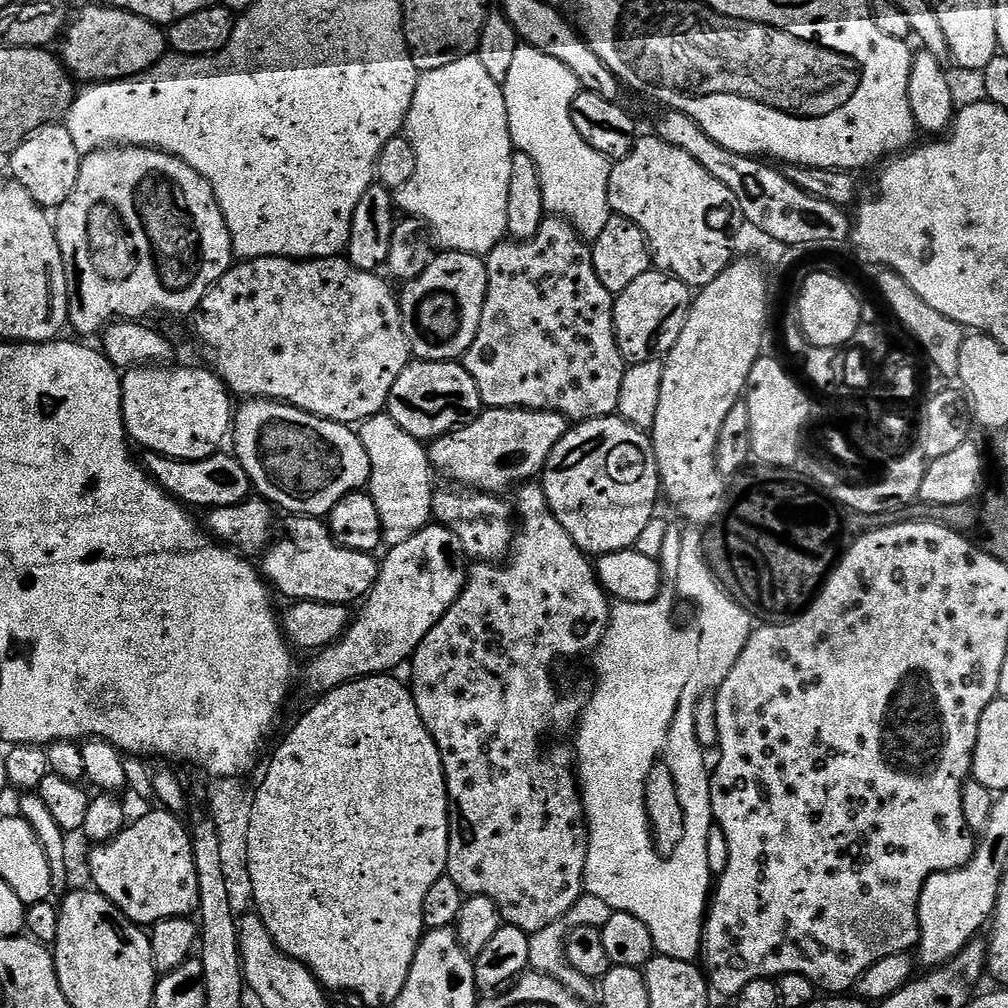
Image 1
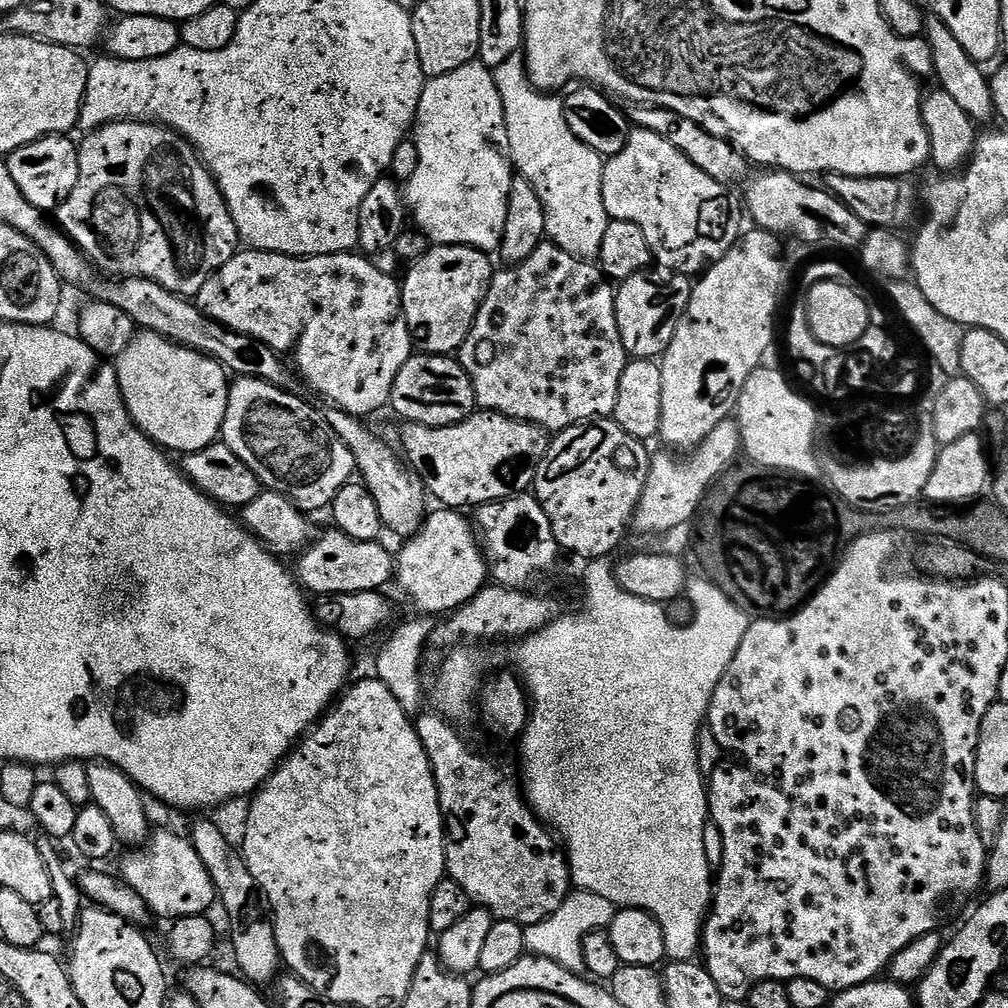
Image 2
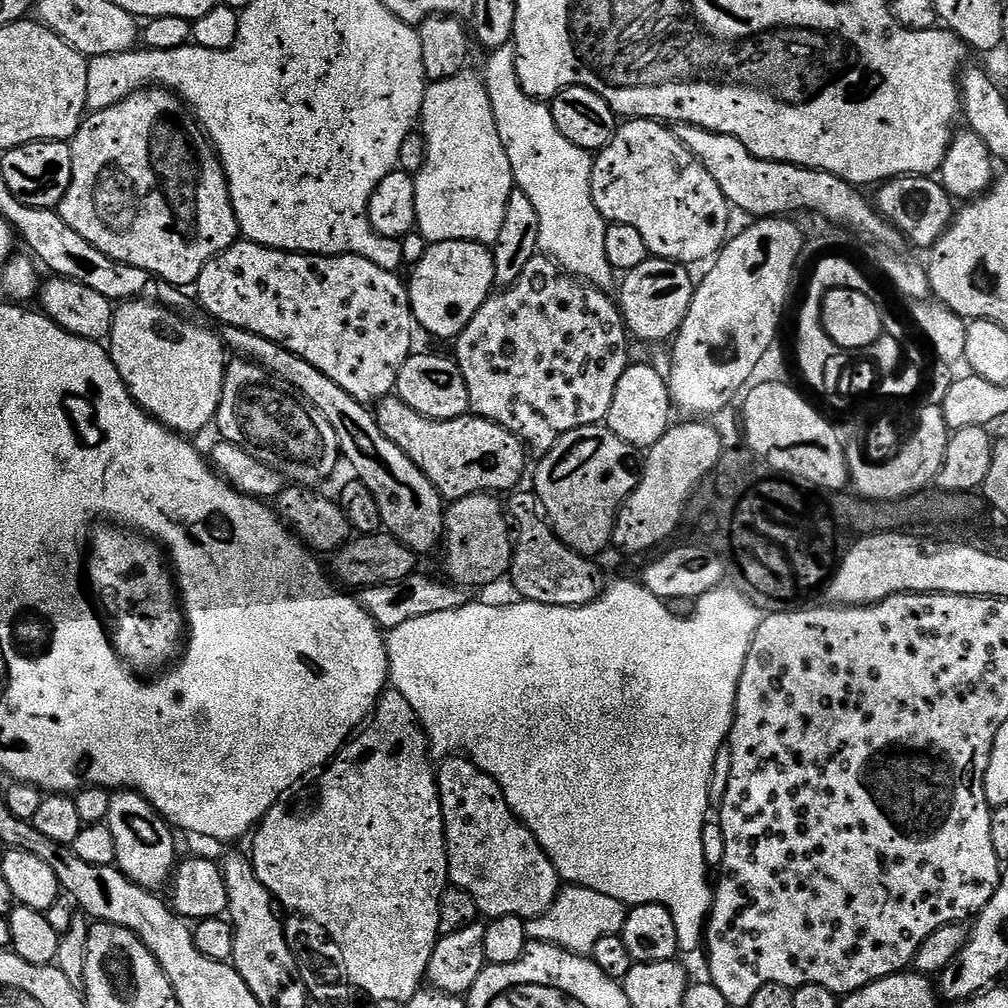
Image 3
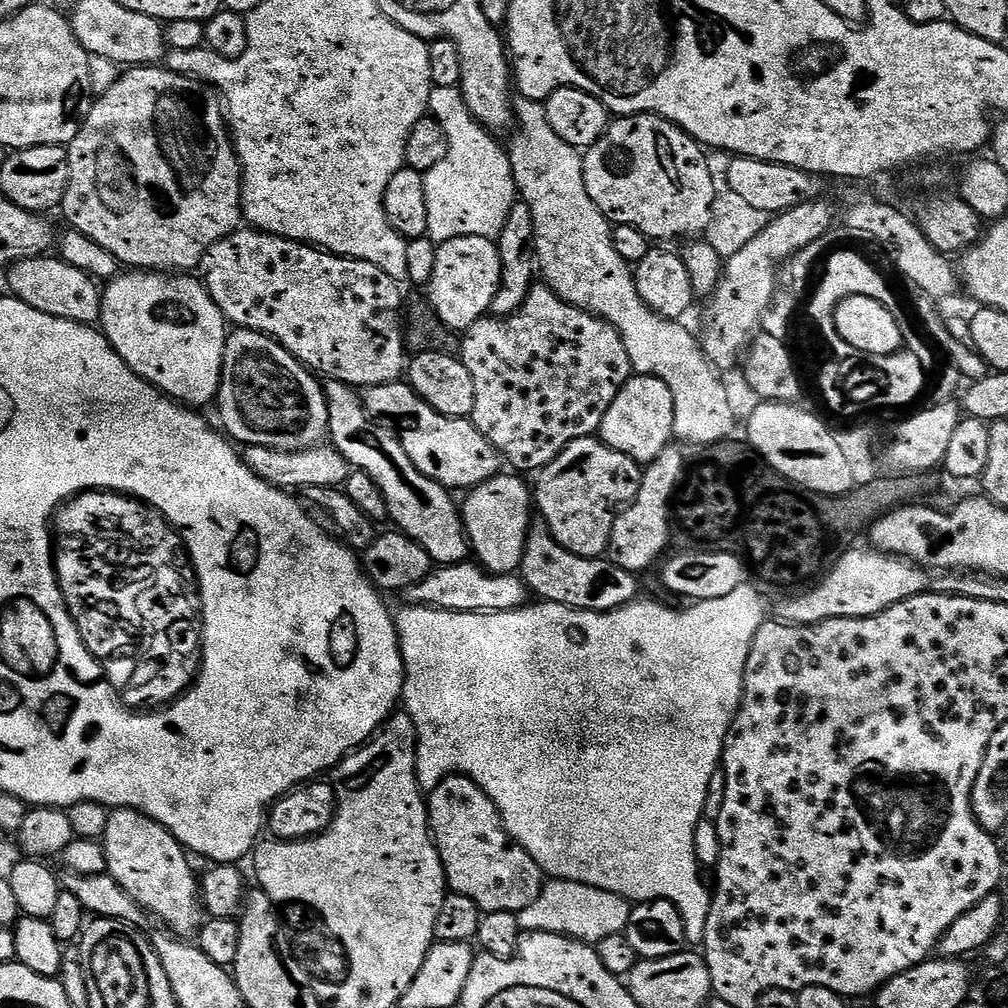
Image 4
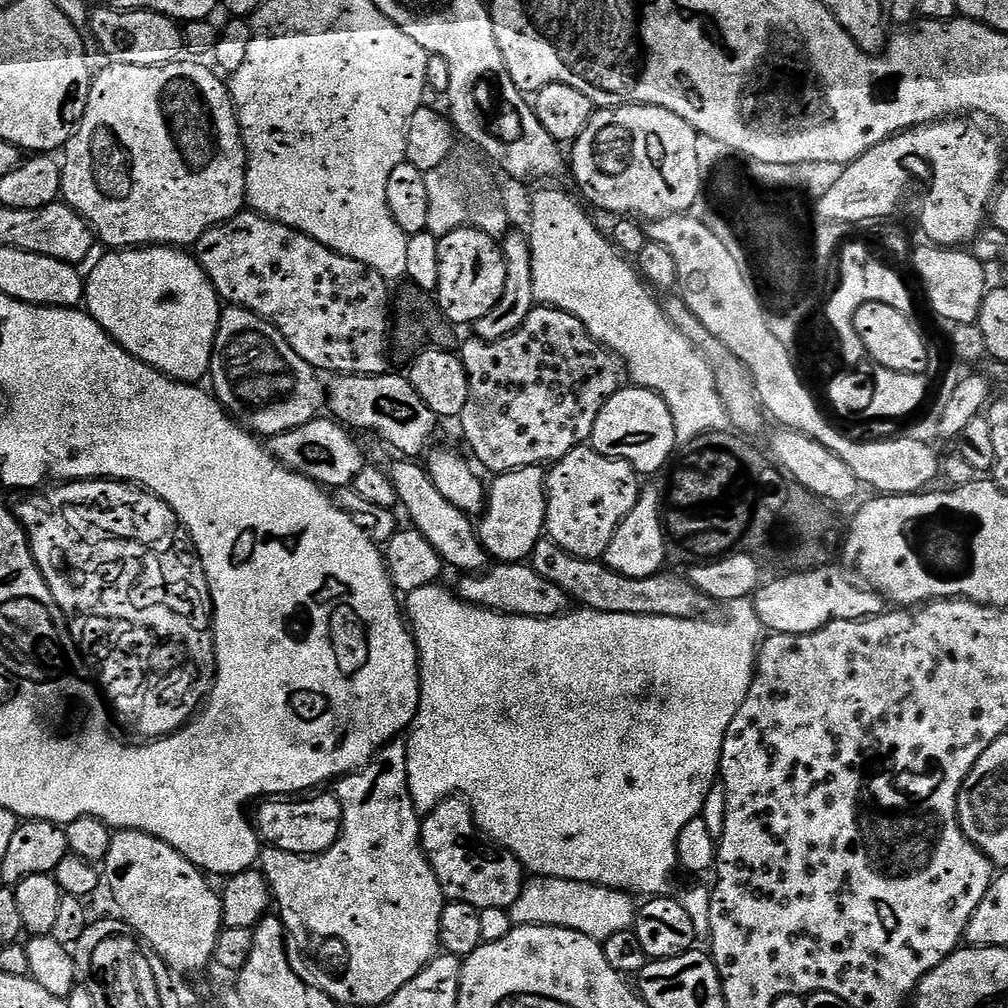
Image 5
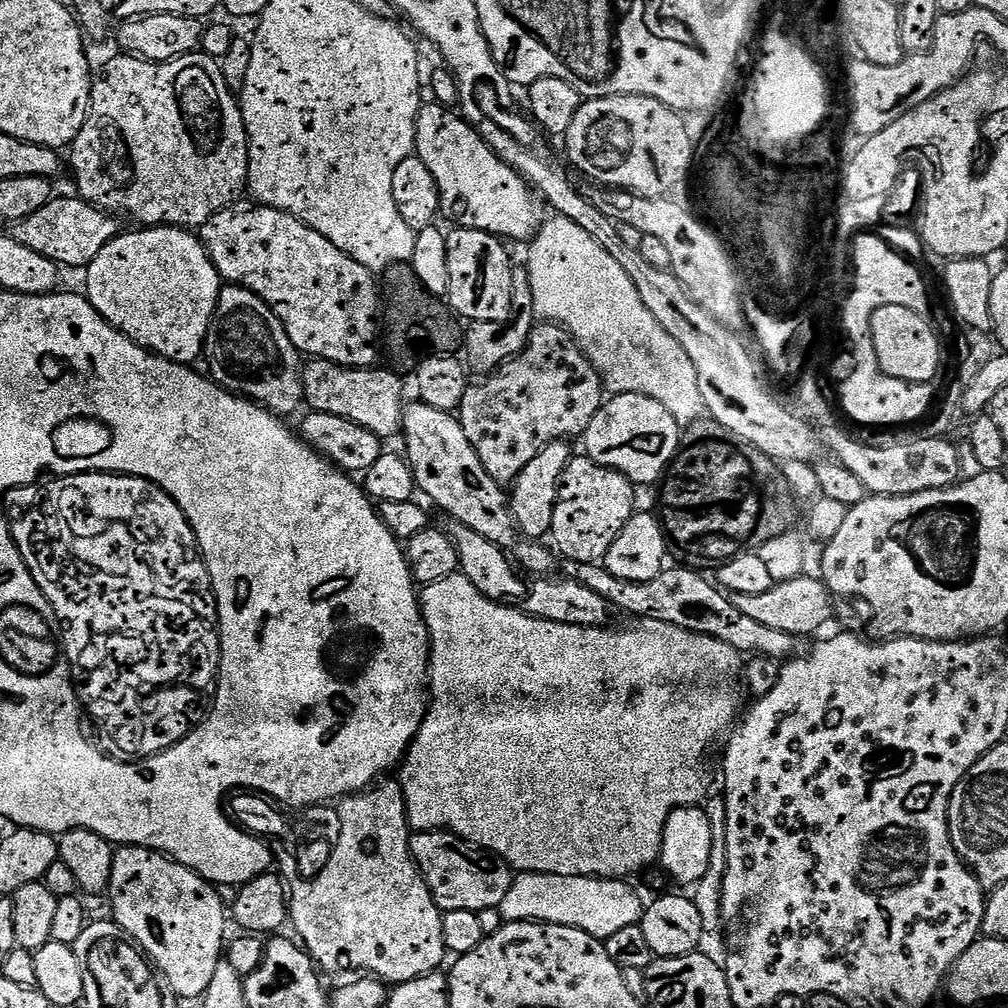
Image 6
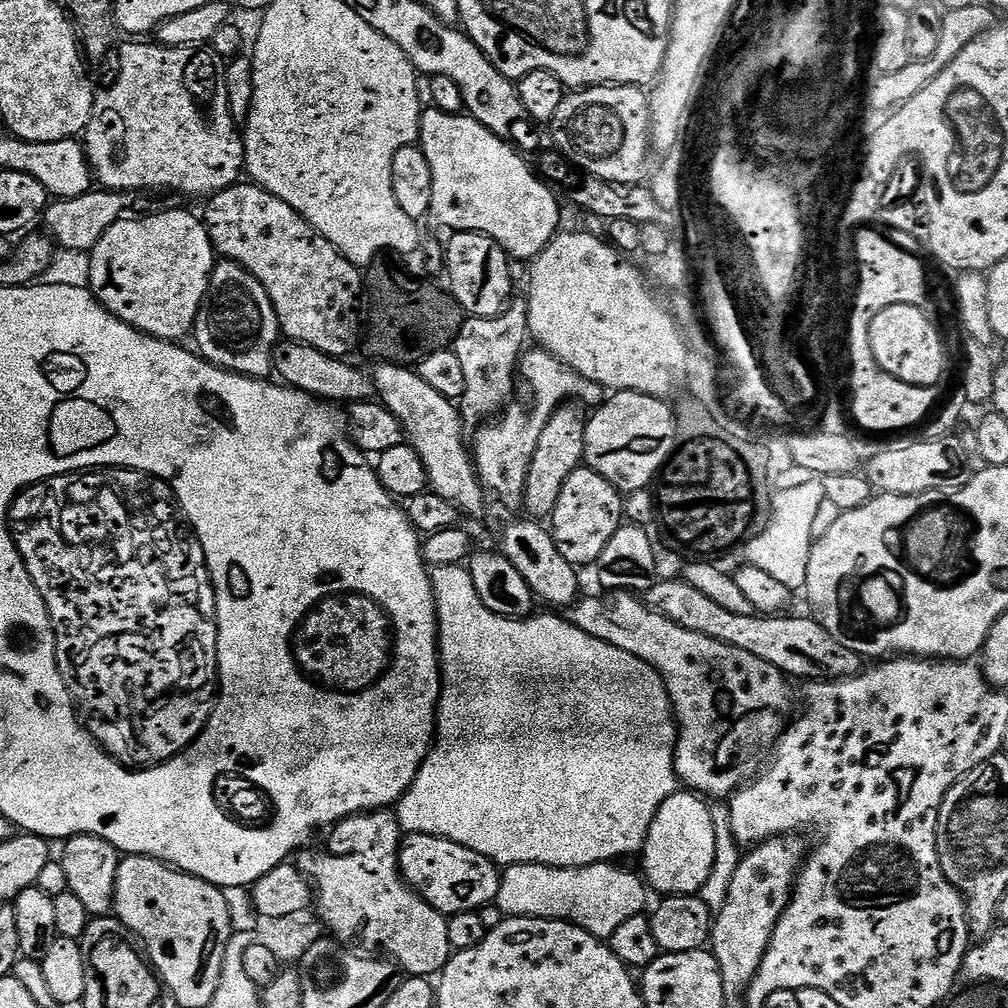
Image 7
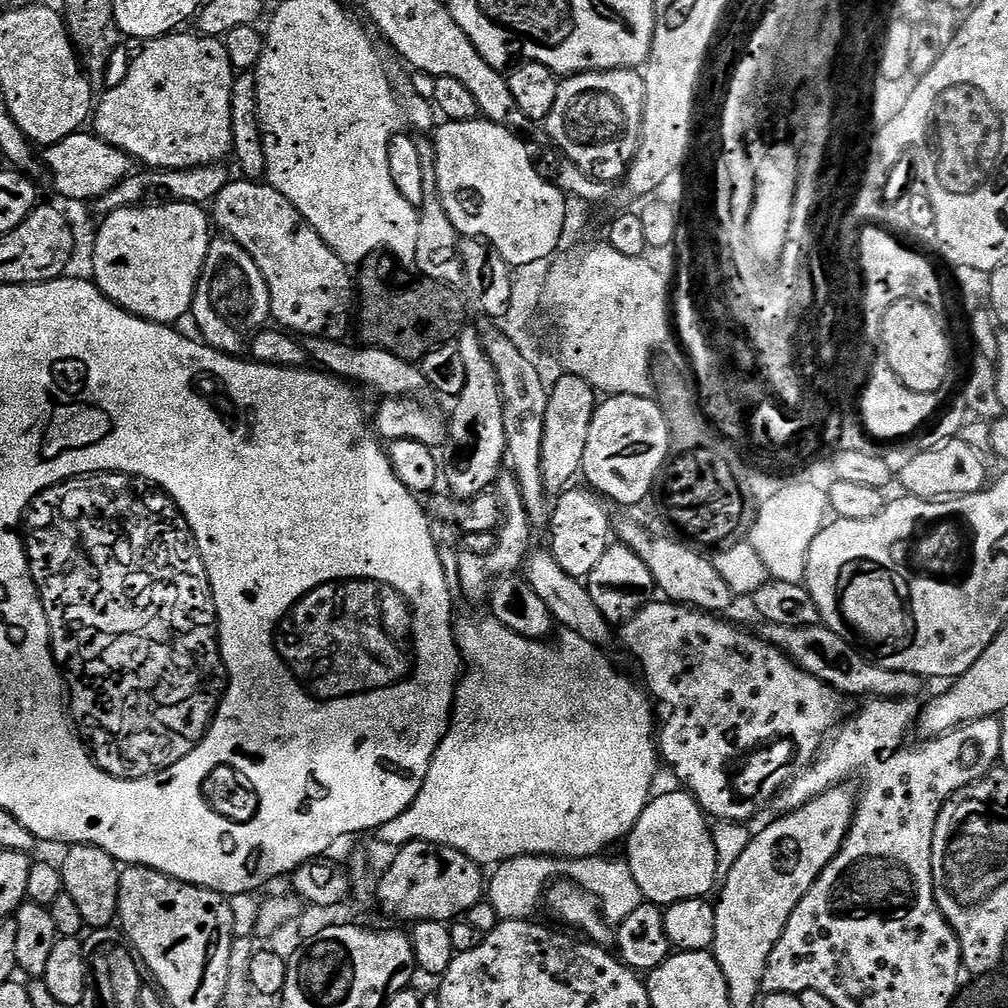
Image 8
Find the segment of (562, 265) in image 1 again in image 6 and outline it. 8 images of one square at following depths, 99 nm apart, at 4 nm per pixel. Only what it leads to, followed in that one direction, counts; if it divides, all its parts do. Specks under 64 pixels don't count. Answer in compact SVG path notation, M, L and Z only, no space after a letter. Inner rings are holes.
M547 322L537 323L533 327L528 345L517 356L476 381L468 385L458 409L458 419L462 430L466 430L466 438L470 438L470 446L474 446L482 466L486 466L486 474L490 474L490 478L502 486L512 485L529 462L538 458L540 451L554 441L572 438L568 436L583 437L594 414L598 414L606 402L604 383L587 354L576 345L566 329Z

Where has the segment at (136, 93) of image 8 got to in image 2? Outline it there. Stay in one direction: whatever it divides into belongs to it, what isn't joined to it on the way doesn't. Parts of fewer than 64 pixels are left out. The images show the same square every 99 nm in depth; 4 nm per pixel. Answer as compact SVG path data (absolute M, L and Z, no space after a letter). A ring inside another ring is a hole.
M115 120L112 124L103 124L101 128L89 131L85 136L88 137L84 141L81 139L78 144L80 149L78 183L74 186L74 190L70 190L70 198L66 198L66 202L62 202L54 213L60 231L71 238L73 244L96 265L101 273L111 274L116 278L140 276L146 280L153 280L158 286L174 294L195 298L198 290L202 290L202 286L206 286L209 278L222 266L226 266L226 262L230 262L230 258L236 255L242 244L238 230L234 226L234 218L230 218L230 210L226 206L224 196L220 193L220 188L204 161L197 156L195 148L179 132L174 132L159 122Z

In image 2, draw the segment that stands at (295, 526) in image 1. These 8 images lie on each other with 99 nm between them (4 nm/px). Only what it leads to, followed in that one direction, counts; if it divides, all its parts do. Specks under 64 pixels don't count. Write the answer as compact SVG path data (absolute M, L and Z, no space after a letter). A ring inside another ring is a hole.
M335 530L324 532L321 536L319 533L312 543L299 553L295 561L296 568L294 564L294 575L305 593L317 592L317 597L320 598L387 589L387 584L393 583L396 562L393 553L388 553L382 545L380 540L358 542Z

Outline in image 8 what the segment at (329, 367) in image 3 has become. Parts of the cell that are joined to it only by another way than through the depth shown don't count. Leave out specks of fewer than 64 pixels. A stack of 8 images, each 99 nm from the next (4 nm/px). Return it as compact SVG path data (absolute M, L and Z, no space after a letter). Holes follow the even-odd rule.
M243 178L229 179L226 187L217 194L216 199L210 205L210 220L214 225L217 233L223 234L227 239L238 242L238 246L242 246L242 250L246 250L246 254L250 254L250 258L254 258L254 266L258 266L258 270L262 274L262 278L268 287L270 294L270 306L272 307L271 319L275 321L279 327L295 334L300 338L309 336L317 336L323 340L343 341L344 336L348 332L348 327L354 324L354 276L350 273L349 265L342 262L342 258L338 258L338 254L334 254L334 250L330 250L330 246L326 246L326 242L322 242L322 238L313 228L306 222L306 218L302 218L302 214L298 214L298 210L286 198L282 198L282 194L278 194L278 190L274 190L271 184L267 182L257 182L255 180L246 180Z

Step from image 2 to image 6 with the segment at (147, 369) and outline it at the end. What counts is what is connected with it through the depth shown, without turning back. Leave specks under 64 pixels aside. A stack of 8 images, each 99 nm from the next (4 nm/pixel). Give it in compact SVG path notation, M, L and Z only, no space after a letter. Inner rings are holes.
M144 226L136 231L140 232L121 231L98 250L98 258L90 261L86 269L88 300L106 323L113 324L135 344L141 344L149 352L173 360L175 364L195 365L195 360L199 361L204 351L220 297L222 281L218 270L195 231L167 226Z

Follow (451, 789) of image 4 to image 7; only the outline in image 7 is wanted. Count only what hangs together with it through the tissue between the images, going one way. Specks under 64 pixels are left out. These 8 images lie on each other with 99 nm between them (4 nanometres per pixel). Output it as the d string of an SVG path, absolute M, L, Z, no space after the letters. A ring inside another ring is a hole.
M407 833L400 849L400 874L427 904L443 916L479 912L495 901L500 889L501 869L490 858L458 846L441 836Z

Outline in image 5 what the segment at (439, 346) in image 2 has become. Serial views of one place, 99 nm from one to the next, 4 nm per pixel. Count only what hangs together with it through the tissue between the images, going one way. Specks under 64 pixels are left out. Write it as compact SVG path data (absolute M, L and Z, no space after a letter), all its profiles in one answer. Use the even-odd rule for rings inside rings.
M467 227L439 237L436 248L436 288L434 295L440 301L440 309L451 324L475 325L478 318L490 314L502 298L502 286L506 286L506 262L503 247L497 237L488 236L479 228Z

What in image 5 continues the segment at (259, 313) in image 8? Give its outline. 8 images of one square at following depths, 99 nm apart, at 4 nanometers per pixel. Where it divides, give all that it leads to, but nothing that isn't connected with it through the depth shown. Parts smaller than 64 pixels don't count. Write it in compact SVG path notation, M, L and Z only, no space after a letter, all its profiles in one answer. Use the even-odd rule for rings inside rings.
M235 306L225 307L221 311L218 334L212 351L210 388L226 411L245 428L261 437L271 438L294 430L298 426L306 426L306 422L317 419L326 404L326 388L319 378L321 379L317 369L311 368L294 351L290 342L286 342L284 335L269 320L264 320L250 310Z

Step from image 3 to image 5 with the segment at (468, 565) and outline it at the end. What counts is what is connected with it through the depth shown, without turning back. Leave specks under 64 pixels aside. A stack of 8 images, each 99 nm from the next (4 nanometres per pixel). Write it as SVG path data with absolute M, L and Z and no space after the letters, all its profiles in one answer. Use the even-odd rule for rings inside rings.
M531 464L513 472L497 475L493 484L486 488L486 507L478 520L478 535L489 557L496 562L524 562L529 559L534 546L545 535L546 506L548 505L548 485L546 472L539 464Z

